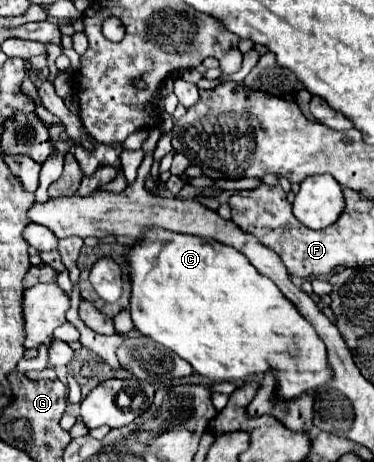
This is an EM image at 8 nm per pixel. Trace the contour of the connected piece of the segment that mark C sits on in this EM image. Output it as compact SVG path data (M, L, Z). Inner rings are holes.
M152 228L142 242L132 248L128 262L132 278L130 314L136 330L188 360L198 374L210 378L212 382L234 382L272 372L278 384L274 392L278 400L298 398L300 394L314 392L334 380L326 346L312 324L278 290L278 286L270 278L258 274L248 258L244 258L238 250L216 240Z

